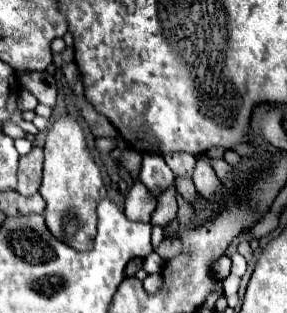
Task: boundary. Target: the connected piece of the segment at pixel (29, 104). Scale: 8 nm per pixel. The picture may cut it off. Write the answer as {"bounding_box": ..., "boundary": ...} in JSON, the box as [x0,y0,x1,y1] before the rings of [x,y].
{"bounding_box":[19,90,37,110],"boundary":[[[21,90],[21,98],[19,98],[19,110],[35,110],[37,106],[37,98],[29,92],[29,90]]]}

